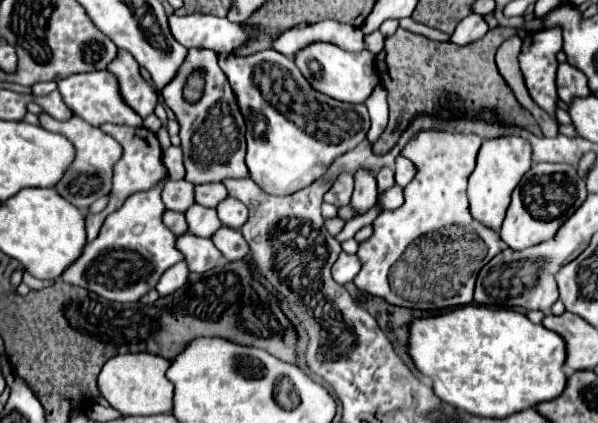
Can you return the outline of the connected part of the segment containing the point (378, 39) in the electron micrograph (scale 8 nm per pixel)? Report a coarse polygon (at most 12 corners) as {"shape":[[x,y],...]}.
{"shape":[[380,32],[366,36],[366,48],[378,54],[384,46]]}

